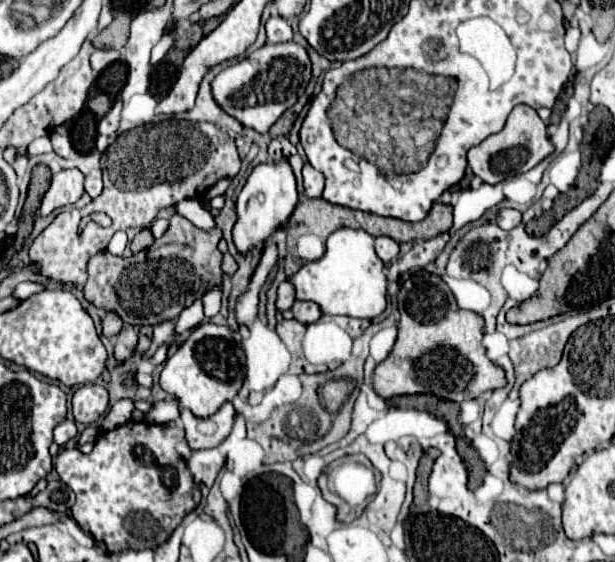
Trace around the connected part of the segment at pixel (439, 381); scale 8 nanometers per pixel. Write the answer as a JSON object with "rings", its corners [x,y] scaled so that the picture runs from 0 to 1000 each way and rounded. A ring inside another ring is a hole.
{"rings":[[[689,479],[676,482],[650,514],[647,521],[647,607],[637,621],[637,628],[611,649],[608,657],[608,696],[624,706],[644,706],[644,703],[673,703],[673,699],[702,699],[709,706],[722,706],[732,714],[758,714],[774,710],[787,696],[803,696],[823,689],[823,664],[816,653],[803,649],[790,635],[790,621],[784,614],[784,585],[787,568],[771,553],[754,553],[741,543],[741,532],[728,507],[706,486],[696,486]]]}

